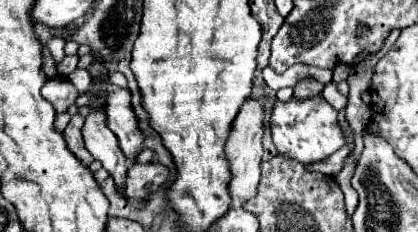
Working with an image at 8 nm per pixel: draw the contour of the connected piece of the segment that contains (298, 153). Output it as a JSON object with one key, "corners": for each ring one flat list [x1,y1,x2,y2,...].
{"corners":[[293,96,289,102,277,100,269,118,271,138,277,154,301,164,315,164,329,158,333,152,345,146,345,134,339,126,337,114,339,112,323,96,311,96,305,100]]}

